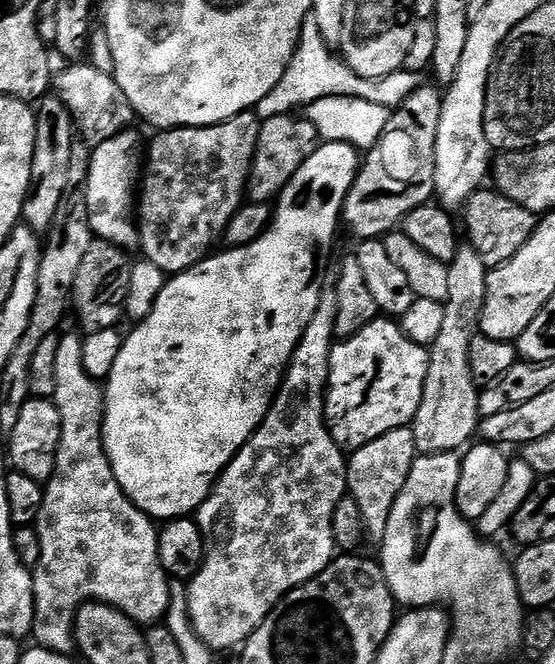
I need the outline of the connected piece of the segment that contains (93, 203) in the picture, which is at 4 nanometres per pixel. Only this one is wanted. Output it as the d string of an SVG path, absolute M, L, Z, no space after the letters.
M136 130L119 132L114 138L92 148L86 195L88 217L93 233L122 249L132 250L138 244L138 228L134 223L134 205L138 200L138 181L142 176L142 144Z

